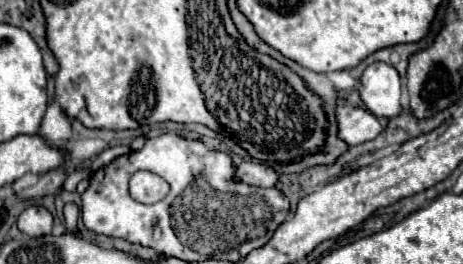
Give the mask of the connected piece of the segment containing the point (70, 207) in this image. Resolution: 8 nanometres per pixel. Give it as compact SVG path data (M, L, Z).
M69 202L69 204L65 204L63 213L66 233L73 232L75 224L77 224L77 218L79 218L79 208L73 202Z

